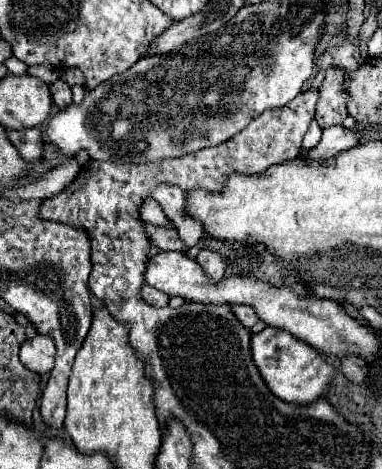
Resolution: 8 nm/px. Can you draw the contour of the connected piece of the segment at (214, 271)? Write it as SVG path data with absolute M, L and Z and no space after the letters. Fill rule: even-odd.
M203 249L203 251L197 255L197 263L201 265L205 277L213 279L213 283L219 283L219 281L223 279L225 263L223 263L223 259L221 259L219 253L209 251L209 249Z

